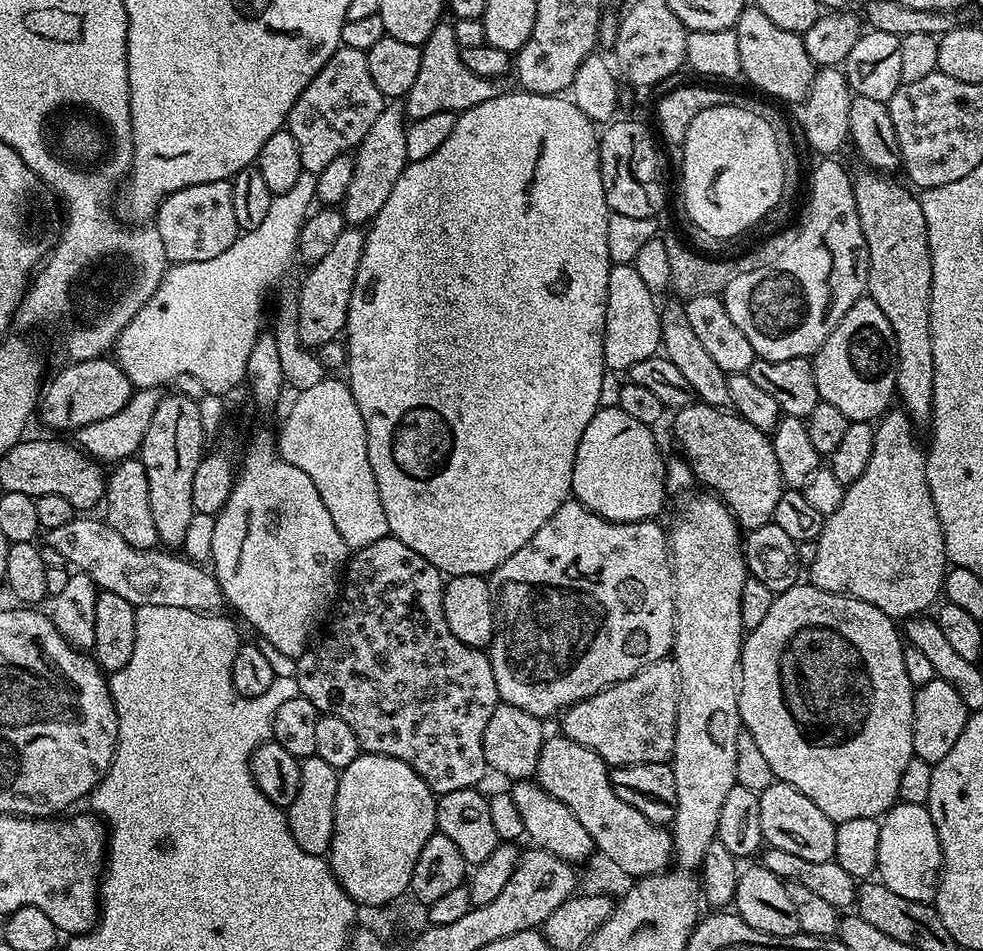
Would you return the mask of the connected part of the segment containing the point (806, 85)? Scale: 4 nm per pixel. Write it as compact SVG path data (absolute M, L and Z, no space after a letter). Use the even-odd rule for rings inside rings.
M755 6L745 7L736 20L734 31L738 34L738 55L742 58L743 79L748 79L754 87L761 88L765 97L777 101L803 101L812 89L818 71L806 52L803 35L774 26L774 22L770 22L770 18L766 18L766 14L762 14L762 10Z

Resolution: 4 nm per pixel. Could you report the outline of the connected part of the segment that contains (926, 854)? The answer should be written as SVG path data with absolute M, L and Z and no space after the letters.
M897 802L884 813L880 820L876 867L879 883L894 890L894 894L902 894L902 898L910 898L923 904L932 904L935 901L942 857L938 830L925 805Z

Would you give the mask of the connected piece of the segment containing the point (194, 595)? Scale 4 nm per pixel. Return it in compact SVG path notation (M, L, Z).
M80 514L62 526L47 529L46 536L48 538L44 540L44 544L45 547L52 548L62 555L71 567L87 573L101 591L119 594L126 599L126 602L130 602L136 607L142 605L170 606L171 608L194 609L206 613L221 609L218 608L224 604L221 588L215 575L209 569L162 548L134 548L122 538L122 534L118 534L118 530L114 530L103 519L91 520L88 516L91 515Z

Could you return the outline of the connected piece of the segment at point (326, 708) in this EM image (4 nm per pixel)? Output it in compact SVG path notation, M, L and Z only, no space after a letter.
M387 535L378 542L370 542L370 546L355 549L342 572L342 591L338 596L340 609L335 609L336 621L328 632L328 637L321 644L313 643L296 662L296 681L302 696L314 703L323 715L342 717L358 738L364 752L378 753L383 756L398 758L406 762L419 776L425 780L433 792L440 796L450 794L450 790L466 790L477 787L486 773L484 755L482 754L482 734L486 734L486 722L490 722L490 714L494 714L496 705L501 703L498 686L494 682L494 670L488 661L487 651L466 646L466 642L458 642L454 634L450 634L450 626L446 626L442 598L444 597L445 577L431 564L422 558L422 554L414 554L406 542L397 536Z

